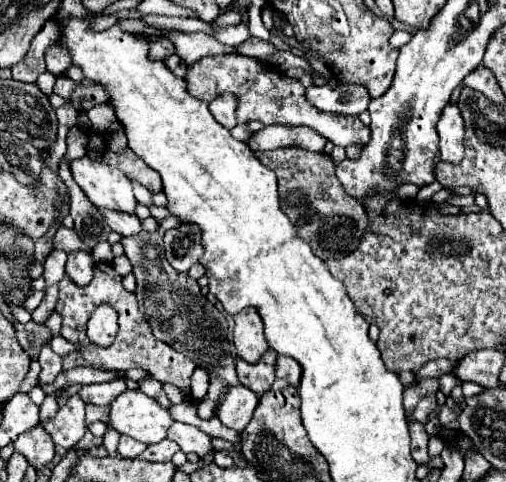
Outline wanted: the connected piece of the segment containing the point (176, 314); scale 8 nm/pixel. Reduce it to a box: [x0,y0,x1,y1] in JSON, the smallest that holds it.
[122,217,240,385]

